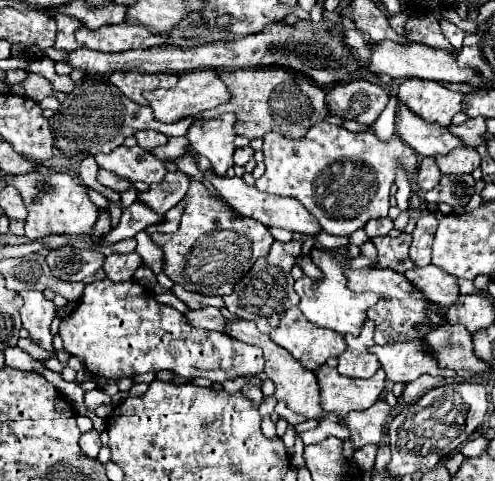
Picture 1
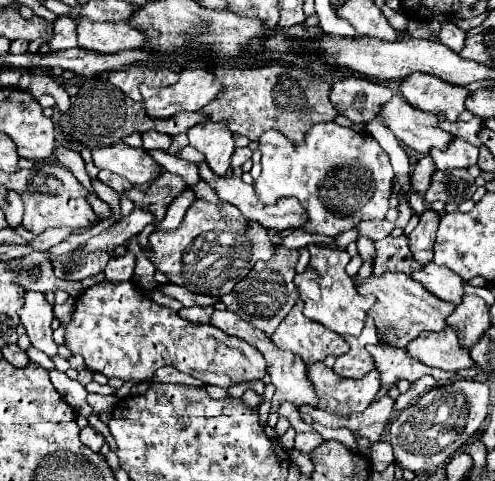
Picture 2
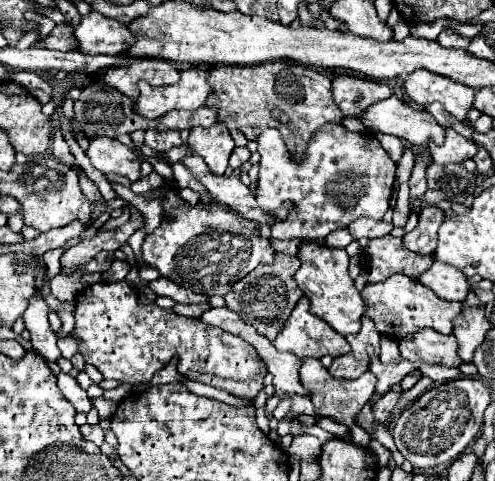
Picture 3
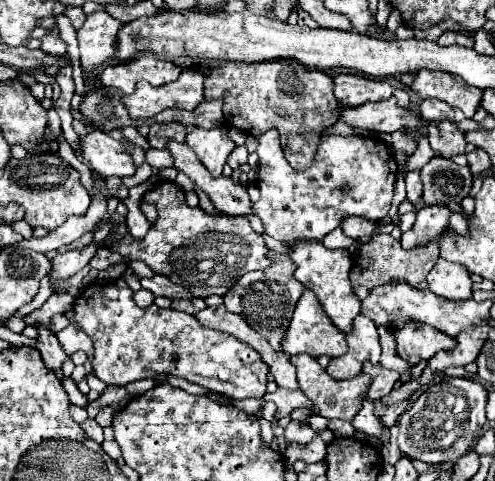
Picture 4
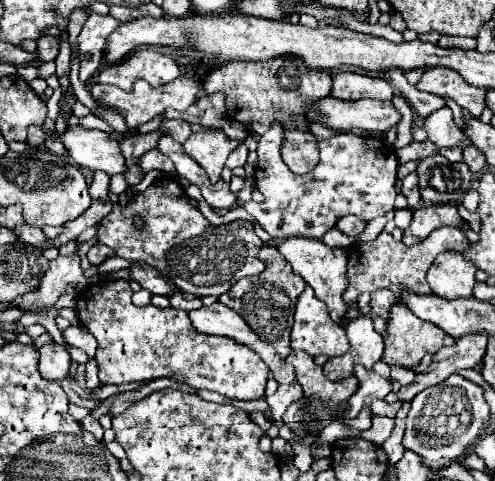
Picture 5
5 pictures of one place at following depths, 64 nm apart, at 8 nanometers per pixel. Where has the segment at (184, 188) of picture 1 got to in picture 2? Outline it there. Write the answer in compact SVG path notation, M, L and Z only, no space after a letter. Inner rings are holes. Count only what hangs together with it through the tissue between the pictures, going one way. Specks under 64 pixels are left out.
M164 172L146 192L136 190L136 187L124 192L124 196L128 196L136 208L142 208L154 216L154 222L148 228L144 228L142 234L138 236L142 248L146 248L146 240L152 234L152 230L156 228L156 224L160 224L160 220L163 220L168 204L174 200L174 194L184 188L186 188L186 184L182 182L180 176Z

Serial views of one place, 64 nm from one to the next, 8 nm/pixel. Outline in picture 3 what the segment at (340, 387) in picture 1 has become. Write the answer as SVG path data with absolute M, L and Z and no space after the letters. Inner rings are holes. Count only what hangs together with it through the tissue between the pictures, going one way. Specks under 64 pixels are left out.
M302 358L302 366L300 366L300 382L302 386L308 390L308 396L316 408L316 412L320 416L326 416L326 418L334 418L342 424L348 424L352 426L354 424L354 416L362 410L362 406L372 398L372 392L374 392L374 386L376 386L376 378L372 376L372 372L364 372L360 378L356 380L338 380L338 378L332 378L328 374L328 370L320 364L320 360L316 358Z

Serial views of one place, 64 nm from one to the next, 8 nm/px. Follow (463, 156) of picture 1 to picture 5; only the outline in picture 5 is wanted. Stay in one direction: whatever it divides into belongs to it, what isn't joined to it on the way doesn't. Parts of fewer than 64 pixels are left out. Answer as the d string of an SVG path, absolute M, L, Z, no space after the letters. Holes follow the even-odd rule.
M444 106L436 112L432 112L430 116L426 116L424 118L424 130L428 134L428 140L434 142L440 148L446 148L446 146L464 148L464 146L470 144L464 130L456 126L456 122L452 118L452 110L448 106Z

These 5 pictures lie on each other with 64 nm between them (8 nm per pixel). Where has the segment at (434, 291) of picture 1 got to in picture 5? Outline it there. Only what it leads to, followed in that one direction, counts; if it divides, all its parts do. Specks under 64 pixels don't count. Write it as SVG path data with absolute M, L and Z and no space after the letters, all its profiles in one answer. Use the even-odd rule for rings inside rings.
M442 252L428 270L428 284L436 296L446 300L472 298L476 270L476 264L462 254Z

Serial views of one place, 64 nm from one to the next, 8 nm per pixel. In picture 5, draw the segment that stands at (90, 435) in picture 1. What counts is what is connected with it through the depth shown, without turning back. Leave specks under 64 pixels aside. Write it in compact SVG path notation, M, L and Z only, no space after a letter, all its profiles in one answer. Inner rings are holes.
M88 414L88 416L86 416L86 418L84 418L84 420L80 422L80 424L82 424L82 428L84 428L84 430L92 432L92 434L94 434L94 436L96 436L98 440L102 440L102 434L104 434L104 428L100 426L100 422L98 422L96 418L92 418L92 416Z

